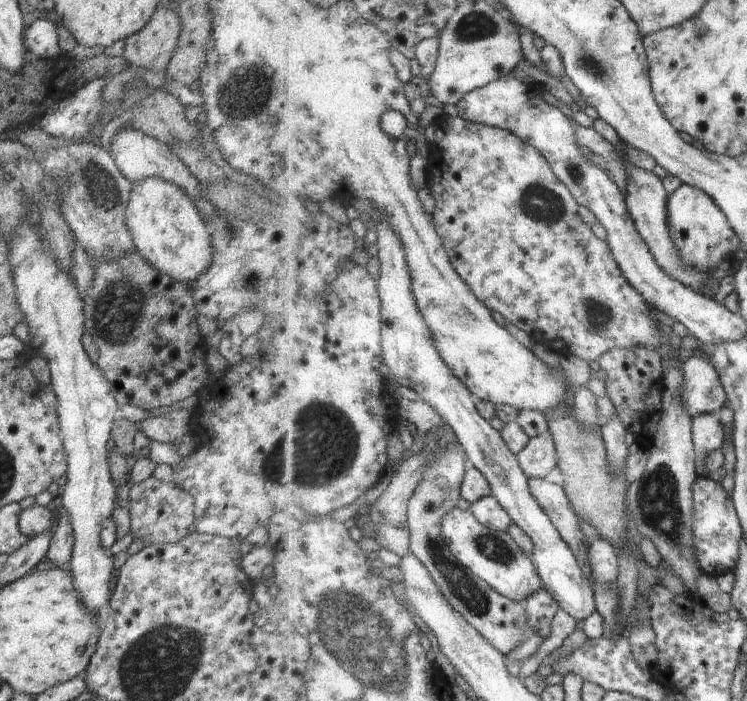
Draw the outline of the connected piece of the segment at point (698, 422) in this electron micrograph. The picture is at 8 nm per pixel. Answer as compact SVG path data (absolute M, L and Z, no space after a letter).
M706 413L695 416L693 425L698 474L700 476L707 476L707 472L710 470L707 466L707 458L711 452L724 448L727 430L717 413Z

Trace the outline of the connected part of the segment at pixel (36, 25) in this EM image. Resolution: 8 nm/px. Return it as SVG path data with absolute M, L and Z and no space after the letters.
M49 18L35 20L24 32L25 48L38 58L50 58L61 54L57 33L58 24Z

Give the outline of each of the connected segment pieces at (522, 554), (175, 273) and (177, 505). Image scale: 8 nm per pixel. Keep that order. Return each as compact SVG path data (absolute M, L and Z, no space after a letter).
M456 507L447 514L443 522L443 533L460 562L470 567L503 595L522 603L545 586L532 556L518 544L517 539L508 531L497 531L486 526L472 509L462 510Z
M156 177L144 179L129 198L125 223L135 250L156 270L190 288L212 264L211 234L195 202L175 184Z
M152 476L144 482L133 483L129 492L131 532L134 540L140 538L144 546L174 544L196 532L194 499L191 494L173 483L165 483Z

